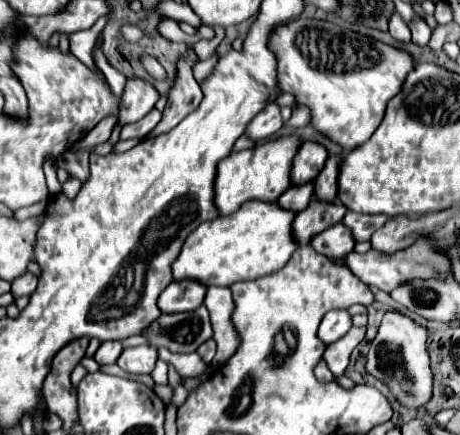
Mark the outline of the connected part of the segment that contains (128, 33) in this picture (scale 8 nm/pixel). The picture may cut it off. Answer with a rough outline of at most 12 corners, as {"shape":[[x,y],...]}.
{"shape":[[129,23],[122,25],[121,33],[128,43],[143,36],[138,27]]}

